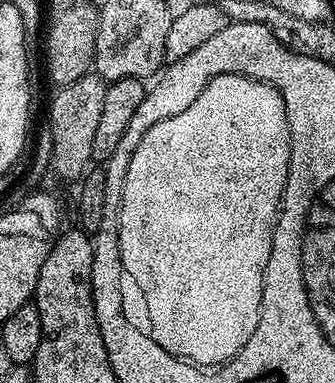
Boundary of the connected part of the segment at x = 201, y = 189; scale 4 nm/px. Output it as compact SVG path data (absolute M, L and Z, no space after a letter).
M247 75L214 77L183 113L178 113L178 117L166 117L166 121L158 121L158 125L154 125L154 129L150 129L150 133L146 133L146 137L138 141L138 149L134 149L134 157L130 157L130 169L126 169L122 185L118 245L125 276L131 282L133 279L144 294L144 307L148 310L147 330L152 340L166 349L166 353L193 365L215 367L233 359L254 333L254 325L258 325L260 316L264 274L270 261L272 231L276 228L276 216L280 213L280 201L284 198L291 156L292 138L288 132L284 98L269 83L249 79Z

